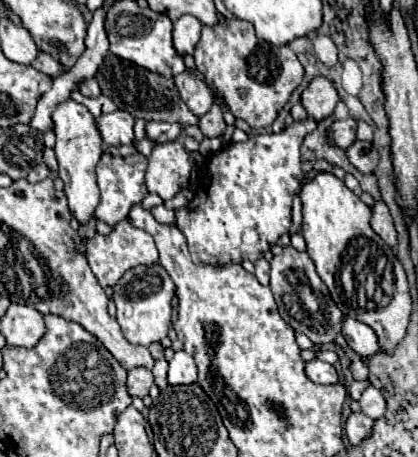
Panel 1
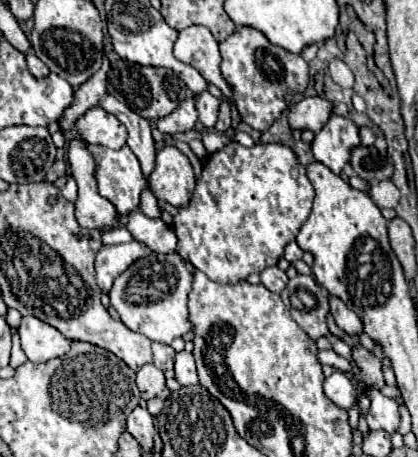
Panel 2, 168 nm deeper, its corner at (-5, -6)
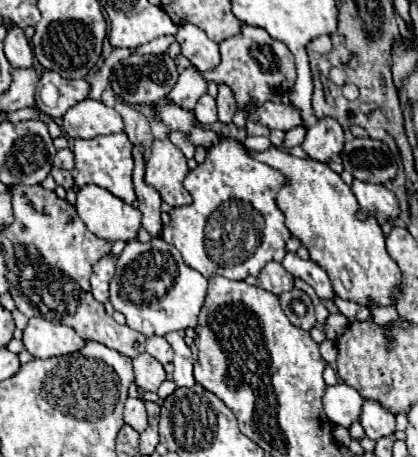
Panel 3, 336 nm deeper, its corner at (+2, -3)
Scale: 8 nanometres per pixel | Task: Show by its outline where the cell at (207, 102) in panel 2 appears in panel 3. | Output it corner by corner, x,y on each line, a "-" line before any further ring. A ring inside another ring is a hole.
204,95
200,97
196,109
196,119
202,123
202,125
212,125
218,121
218,109
216,109
216,99
210,97
210,95

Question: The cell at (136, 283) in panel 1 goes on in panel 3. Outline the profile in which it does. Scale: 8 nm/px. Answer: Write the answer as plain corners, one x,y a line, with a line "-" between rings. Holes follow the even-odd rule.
158,237
148,243
128,241
116,261
116,273
110,283
110,301
116,311
126,315
126,323
134,331
150,337
196,327
206,289
208,279
188,267
174,245
168,245

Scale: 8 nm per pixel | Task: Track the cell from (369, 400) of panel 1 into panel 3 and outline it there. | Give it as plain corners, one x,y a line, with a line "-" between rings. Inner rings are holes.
364,401
360,423
366,436
375,441
394,433
396,429
395,416
388,411
382,411
380,403
374,403
374,401

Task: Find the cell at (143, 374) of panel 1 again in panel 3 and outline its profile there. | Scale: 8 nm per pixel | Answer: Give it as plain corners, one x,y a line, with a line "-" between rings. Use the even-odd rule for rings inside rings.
142,353
134,359
134,379
142,391
158,391
160,383
166,379
166,371
160,361

